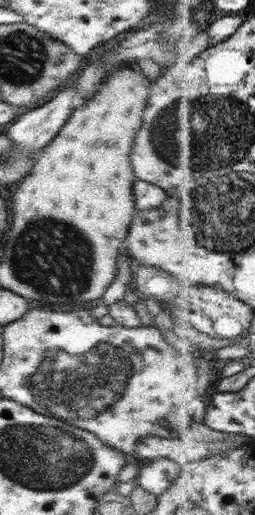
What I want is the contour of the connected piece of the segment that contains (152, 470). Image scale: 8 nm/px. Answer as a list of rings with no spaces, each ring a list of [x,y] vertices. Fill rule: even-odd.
[[[159,456],[158,459],[152,460],[139,469],[136,483],[137,486],[159,496],[165,492],[180,473],[178,457]]]

